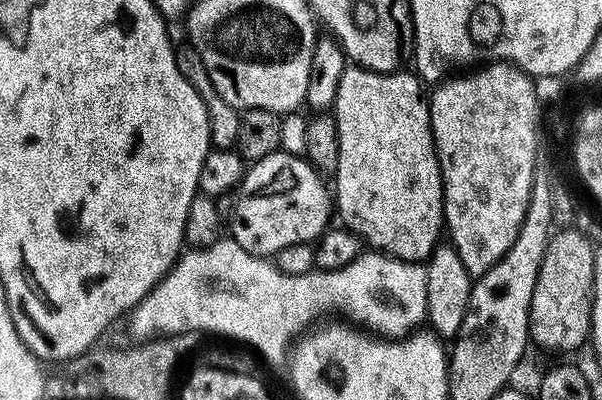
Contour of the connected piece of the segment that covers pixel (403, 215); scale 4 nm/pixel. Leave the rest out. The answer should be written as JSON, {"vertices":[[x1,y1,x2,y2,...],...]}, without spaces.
{"vertices":[[350,65,340,75,332,116,338,125,338,167,332,174,334,197,338,200,338,217,343,226,361,237,367,246,389,256,397,257,407,263,422,263,427,260,431,250,439,244,438,236,444,233,444,194,442,192,442,168,438,162,438,152,434,146,434,132,430,126,430,106,427,98,422,97,423,82,413,72,395,71,392,73,372,72,361,66]]}

